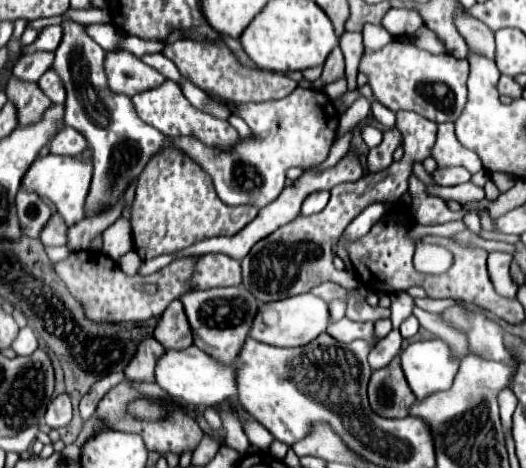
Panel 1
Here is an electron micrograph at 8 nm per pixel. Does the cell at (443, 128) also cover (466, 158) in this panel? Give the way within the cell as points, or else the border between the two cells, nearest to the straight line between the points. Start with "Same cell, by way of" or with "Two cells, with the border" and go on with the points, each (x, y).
Same cell, by way of (453, 146)

